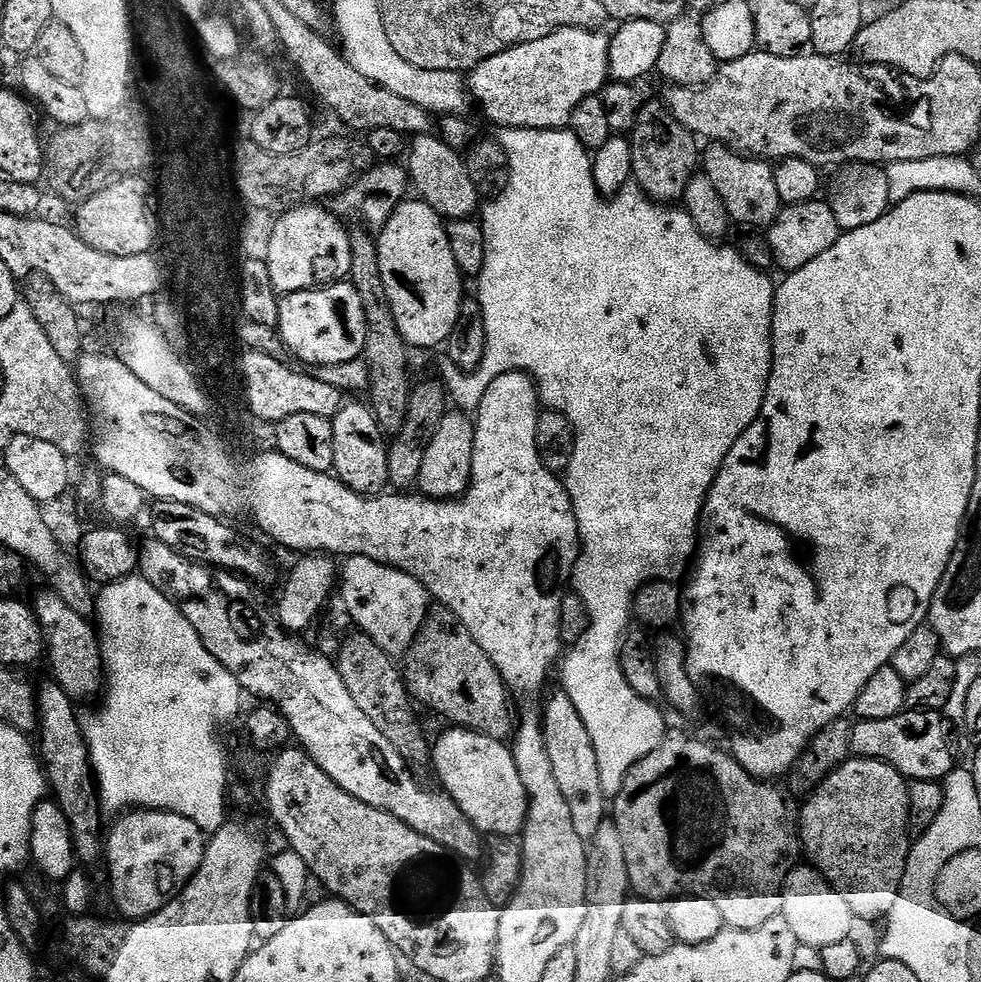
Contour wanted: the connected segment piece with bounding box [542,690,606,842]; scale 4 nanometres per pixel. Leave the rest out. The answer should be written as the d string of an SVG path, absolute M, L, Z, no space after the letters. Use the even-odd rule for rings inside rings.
M557 690L549 698L548 705L542 711L542 723L550 764L554 766L554 776L562 786L562 794L566 794L566 806L570 806L574 830L578 830L581 838L590 842L594 834L598 834L598 826L602 826L606 819L606 797L600 777L600 753L594 750L590 730L586 730L586 722L582 722L582 714L578 714L567 692Z

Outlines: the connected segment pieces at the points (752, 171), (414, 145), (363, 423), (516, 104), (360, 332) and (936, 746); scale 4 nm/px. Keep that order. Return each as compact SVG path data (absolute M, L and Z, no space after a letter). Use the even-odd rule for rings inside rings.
M709 143L702 152L702 172L714 182L726 210L737 225L745 224L748 230L767 230L778 218L782 207L778 182L774 182L775 167L763 158L741 154L726 144Z
M439 135L415 137L406 152L406 167L411 187L420 191L417 192L419 199L429 204L445 221L470 220L477 215L482 197L474 186L474 178L470 178L465 157L451 149Z
M345 402L338 410L338 414L332 417L331 422L334 430L332 472L336 479L362 496L383 493L389 487L388 449L390 444L376 416L372 413L371 407L367 403Z
M560 28L538 42L518 44L497 56L486 58L473 68L466 83L471 99L480 103L484 116L493 120L500 128L562 128L572 123L572 111L578 102L603 93L604 85L609 83L608 63L610 62L609 33L591 28Z
M337 282L322 288L311 288L301 292L287 293L280 302L280 323L278 325L280 343L296 356L301 356L308 364L337 364L361 359L366 346L366 310L362 310L362 298L351 282Z
M905 710L885 720L860 720L852 726L852 756L862 760L881 760L904 775L905 780L944 779L956 769L952 740L940 712Z

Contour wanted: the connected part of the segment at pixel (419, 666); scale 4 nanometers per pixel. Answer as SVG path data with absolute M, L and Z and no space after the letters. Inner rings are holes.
M433 611L425 621L402 664L402 675L413 701L421 700L426 707L445 716L449 725L469 728L495 740L511 741L514 716L512 720L512 708L508 705L510 689L502 674L490 662L486 650L460 625L460 619L450 611L439 611Z

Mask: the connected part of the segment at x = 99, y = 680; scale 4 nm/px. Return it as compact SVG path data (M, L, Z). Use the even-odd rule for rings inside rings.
M51 590L37 594L34 611L40 628L44 631L46 660L52 663L51 679L60 684L62 690L66 690L66 694L73 702L81 702L80 700L86 699L96 687L99 689L106 680L104 657L100 654L100 638L97 629L90 623L89 617L70 610L70 606L66 606L66 602L62 602L60 595Z

